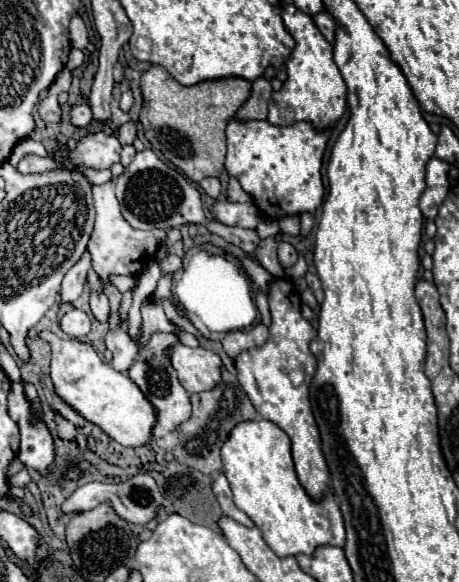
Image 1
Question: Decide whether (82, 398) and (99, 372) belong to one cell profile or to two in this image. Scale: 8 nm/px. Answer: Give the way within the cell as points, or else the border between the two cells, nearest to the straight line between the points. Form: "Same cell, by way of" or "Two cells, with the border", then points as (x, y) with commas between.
Same cell, by way of (87, 385)

